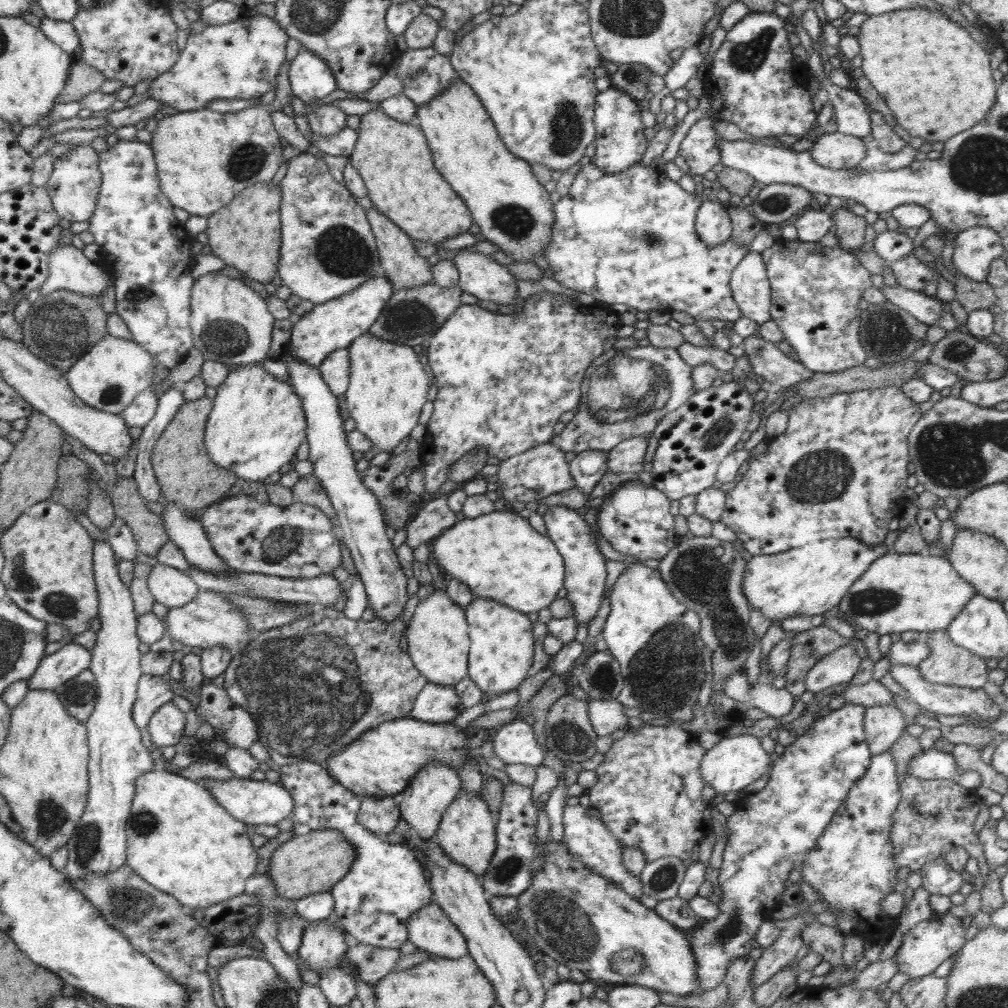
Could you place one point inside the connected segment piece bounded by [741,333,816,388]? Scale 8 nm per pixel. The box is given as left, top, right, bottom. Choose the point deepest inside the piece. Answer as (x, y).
(766, 359)

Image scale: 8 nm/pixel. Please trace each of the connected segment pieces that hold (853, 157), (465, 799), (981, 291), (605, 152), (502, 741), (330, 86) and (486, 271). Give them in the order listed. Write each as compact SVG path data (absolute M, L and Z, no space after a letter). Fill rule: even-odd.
M836 131L814 140L809 151L820 166L840 170L852 169L858 165L866 156L869 146L861 138Z
M461 790L444 811L438 831L432 840L439 844L454 862L465 866L482 878L496 852L496 817L479 792Z
M958 273L954 278L955 300L958 300L966 312L986 309L992 304L997 304L994 288L986 282L975 282Z
M614 86L599 92L595 98L593 123L595 124L596 151L591 162L600 170L606 174L619 173L641 160L649 142L644 135L645 126L642 124L636 99Z
M514 719L498 728L494 740L494 754L506 765L515 763L534 767L543 765L545 754L536 741L534 728L523 720Z
M302 47L288 70L293 96L306 105L332 94L337 89L336 79L327 62Z
M462 249L452 262L458 270L458 286L463 292L500 306L510 306L518 300L515 277L496 258L492 260L488 255Z

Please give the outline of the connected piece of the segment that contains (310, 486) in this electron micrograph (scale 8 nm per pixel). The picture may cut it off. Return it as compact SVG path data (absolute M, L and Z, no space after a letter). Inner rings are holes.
M313 473L300 477L292 487L295 502L304 502L319 508L333 524L337 524L337 514L329 502L327 492L321 486L320 480Z

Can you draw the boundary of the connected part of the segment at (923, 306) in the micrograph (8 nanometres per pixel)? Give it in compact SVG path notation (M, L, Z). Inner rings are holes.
M882 284L880 292L894 306L909 312L916 317L918 322L927 324L929 327L937 325L938 319L942 316L942 302L934 296L925 293L912 291L902 286L890 288Z

